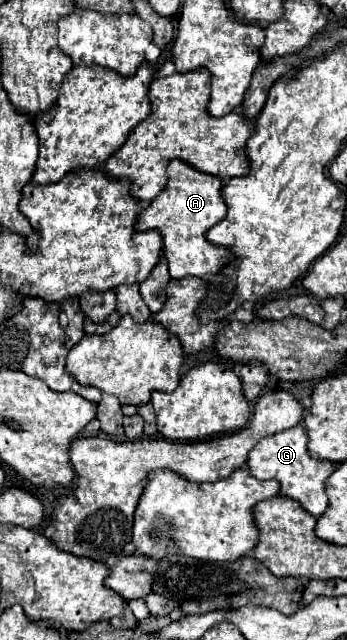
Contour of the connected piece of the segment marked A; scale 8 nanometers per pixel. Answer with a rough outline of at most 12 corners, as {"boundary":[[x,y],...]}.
{"boundary":[[183,160],[139,214],[159,230],[171,278],[215,274],[231,252],[207,242],[223,180]]}

